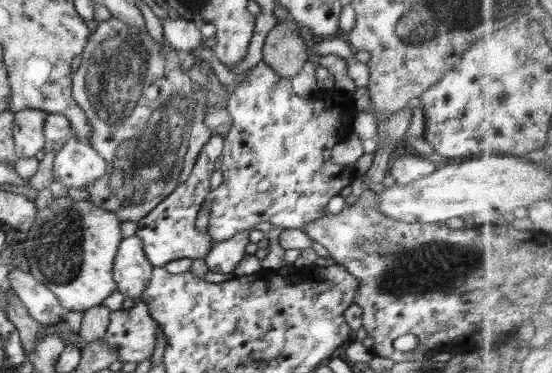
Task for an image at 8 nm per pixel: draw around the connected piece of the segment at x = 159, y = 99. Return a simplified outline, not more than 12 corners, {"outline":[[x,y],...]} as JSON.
{"outline":[[110,17],[71,63],[121,222],[180,184],[183,56]]}

